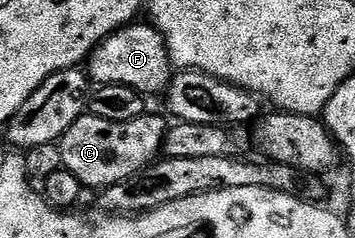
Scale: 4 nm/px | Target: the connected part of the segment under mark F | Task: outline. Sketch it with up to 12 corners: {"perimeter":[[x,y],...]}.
{"perimeter":[[134,21],[87,60],[94,84],[160,96],[175,74],[165,38]]}

